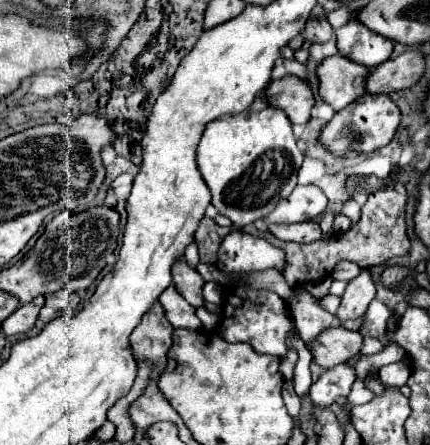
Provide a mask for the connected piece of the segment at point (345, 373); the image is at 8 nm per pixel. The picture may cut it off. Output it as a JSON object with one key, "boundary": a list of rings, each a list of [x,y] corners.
{"boundary":[[[347,363],[327,369],[309,389],[311,403],[321,409],[331,407],[339,397],[349,395],[353,381],[355,381],[355,371],[347,367]]]}

